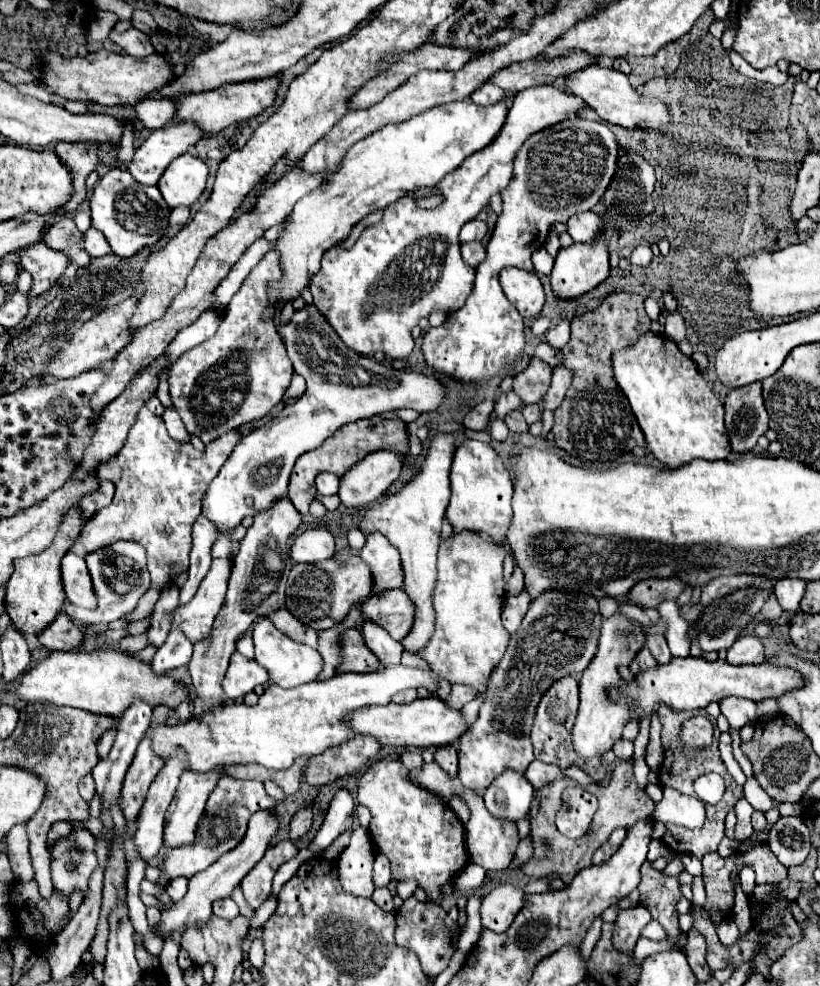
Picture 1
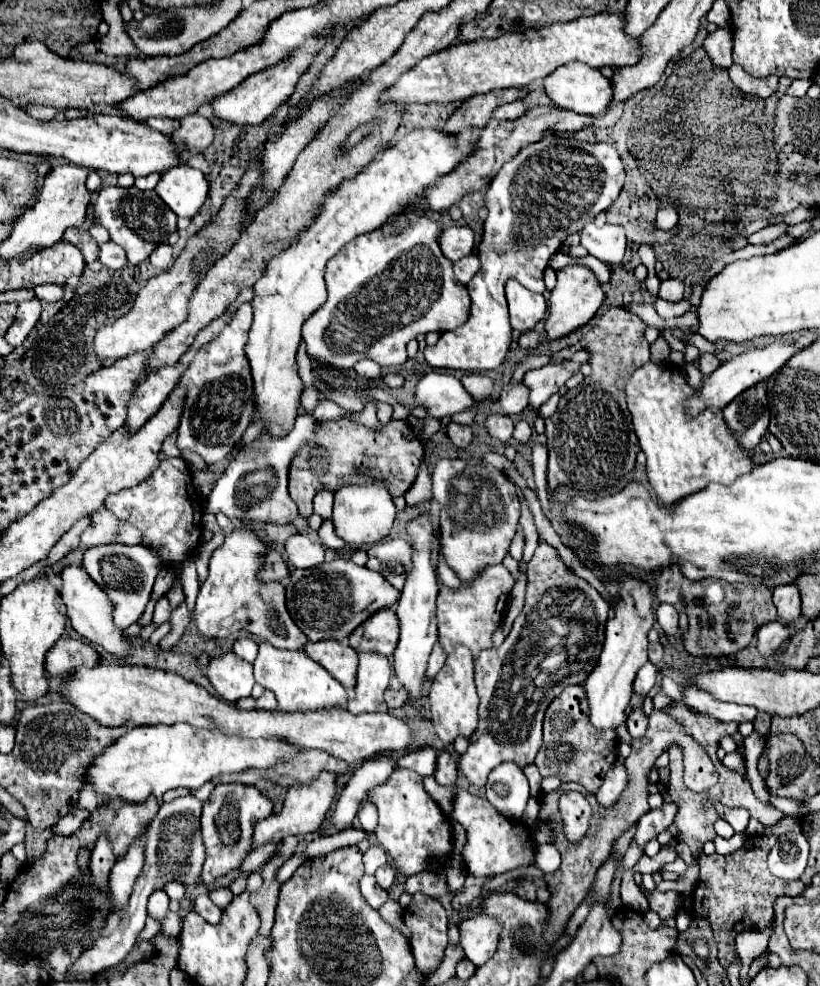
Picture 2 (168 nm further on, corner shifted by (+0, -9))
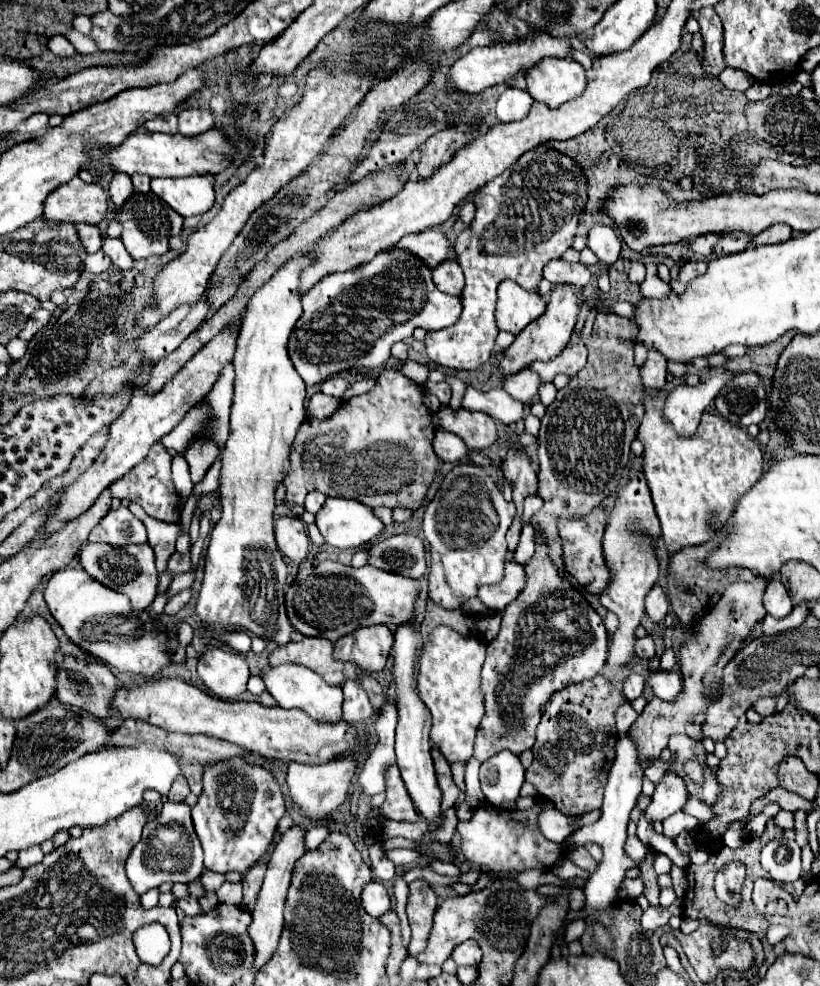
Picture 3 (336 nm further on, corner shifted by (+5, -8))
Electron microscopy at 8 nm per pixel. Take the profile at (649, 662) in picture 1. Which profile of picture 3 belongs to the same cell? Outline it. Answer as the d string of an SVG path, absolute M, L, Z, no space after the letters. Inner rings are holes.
M630 674L626 680L624 680L624 696L628 702L632 702L634 698L638 698L644 690L644 676L640 674Z

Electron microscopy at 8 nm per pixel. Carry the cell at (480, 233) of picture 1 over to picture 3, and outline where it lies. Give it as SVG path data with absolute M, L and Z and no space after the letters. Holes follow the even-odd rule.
M424 230L418 234L404 236L396 246L404 246L404 250L412 250L418 258L424 258L428 266L438 266L450 256L450 240L440 230Z

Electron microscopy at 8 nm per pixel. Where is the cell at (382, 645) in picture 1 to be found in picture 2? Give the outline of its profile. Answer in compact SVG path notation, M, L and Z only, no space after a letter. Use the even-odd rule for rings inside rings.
M359 653L359 671L355 695L349 699L351 713L387 713L383 693L391 679L391 665L385 655Z

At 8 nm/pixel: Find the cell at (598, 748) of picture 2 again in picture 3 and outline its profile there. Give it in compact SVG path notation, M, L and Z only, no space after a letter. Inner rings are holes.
M604 676L566 686L552 694L536 730L534 762L526 770L526 780L568 816L578 816L600 808L608 772L614 762L614 742L618 740L614 712L624 702L622 692Z

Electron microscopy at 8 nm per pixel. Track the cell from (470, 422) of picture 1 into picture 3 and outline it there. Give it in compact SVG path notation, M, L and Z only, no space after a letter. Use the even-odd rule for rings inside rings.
M438 428L436 430L436 436L434 436L434 452L446 460L446 462L454 462L454 460L460 460L468 454L468 448L464 444L464 440L460 440L460 436L444 430L444 428Z

